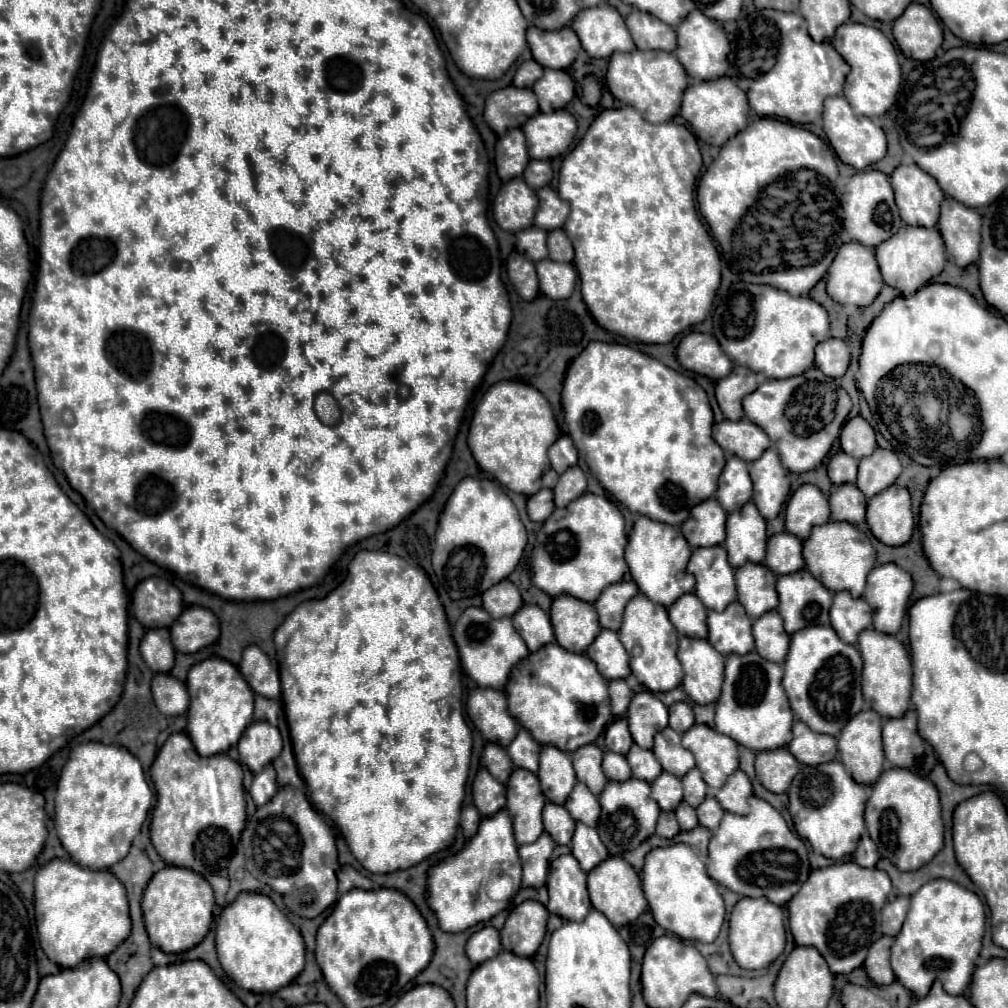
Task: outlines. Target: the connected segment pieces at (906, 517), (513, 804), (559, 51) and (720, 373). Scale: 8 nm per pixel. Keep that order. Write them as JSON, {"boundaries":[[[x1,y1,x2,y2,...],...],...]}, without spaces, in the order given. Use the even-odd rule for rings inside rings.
{"boundaries":[[[889,486,887,490,883,490,881,494,877,494,875,498,869,500,867,504,867,524,873,532,875,538,879,538,883,544,887,546,903,546,911,540,913,536,913,528,915,528,915,518,911,512,911,494,907,488,903,486]],[[521,768,513,770,507,782,507,812,513,818,517,844,531,844,543,834,543,820,541,820,543,806,545,806,545,798,543,798,543,792,539,790,537,776,531,774,529,770,521,770]],[[529,26,527,44,535,62,555,70,567,70,581,50,581,42,569,26,563,30,539,30,537,26]],[[691,332,683,336,677,346,677,360,683,368,703,374,707,378,719,380,733,370,727,354,723,354,719,342,711,334]]]}

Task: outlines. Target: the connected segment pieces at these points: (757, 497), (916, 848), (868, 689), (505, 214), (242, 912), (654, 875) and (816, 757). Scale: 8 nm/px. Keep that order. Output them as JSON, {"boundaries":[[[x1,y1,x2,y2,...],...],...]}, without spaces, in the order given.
{"boundaries":[[[767,448,763,452,763,456,751,464,751,478,753,478,753,486,755,486,755,492,753,492,755,506,759,506,759,512,763,514,763,518,767,518,767,520,775,518,781,512,781,508,787,502,789,492,791,492,791,474,787,470,783,470,775,448]],[[889,768,881,774,867,800,865,822,879,854,903,872,919,870,943,848,945,824,941,818,939,792,931,780,919,778,909,770]],[[863,630,859,636,859,650,863,656,863,676,861,688,863,698,869,708,873,708,883,718,901,718,909,708,911,698,911,660,905,646,889,634,879,634,877,630]],[[513,178,503,184,495,202,493,202,493,218,507,232,519,232,533,224,537,208,535,190,531,190,523,178]],[[241,892,217,920,217,956,229,978,249,992,277,992,295,982,305,966,305,944,299,930,269,896]],[[675,844,651,850,645,858,641,880,651,914,661,928,687,940,713,942,717,938,725,920,723,898,717,882,707,874,705,864,691,846]],[[805,722,793,724,793,740,789,744,791,754,805,766,817,766,837,758,837,738,829,734,813,732]]]}

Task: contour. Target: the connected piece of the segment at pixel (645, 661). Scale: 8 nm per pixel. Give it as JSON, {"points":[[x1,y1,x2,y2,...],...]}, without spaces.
{"points":[[637,594,623,614,619,640,631,654,633,676,651,692,667,692,681,684,683,668,677,660,677,630,667,616,667,608,651,602,647,596]]}

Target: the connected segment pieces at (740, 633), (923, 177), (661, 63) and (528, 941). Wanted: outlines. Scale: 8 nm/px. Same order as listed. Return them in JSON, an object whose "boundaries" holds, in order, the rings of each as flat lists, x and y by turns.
{"boundaries":[[[731,602,727,610,707,614,709,626,709,642,721,654,749,654,755,648,755,640,751,634,751,620,745,614,739,602]],[[901,164,889,180,895,190,901,220,909,226,935,228,939,220,939,206,945,198,935,178,915,164]],[[633,50,627,54,613,54,607,68,607,86,611,94,635,110,653,124,669,122,681,108,681,98,685,88,689,86,687,74,673,52,643,52]],[[527,900,521,906,517,906,509,914,501,930,503,948,517,956,531,958,545,938,547,918,547,908,535,900]]]}

